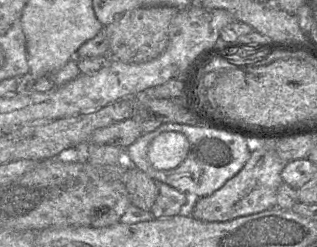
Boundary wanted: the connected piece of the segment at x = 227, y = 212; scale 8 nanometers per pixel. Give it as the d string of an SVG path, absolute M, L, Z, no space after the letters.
M274 148L255 149L243 168L221 188L194 201L190 215L202 221L223 222L275 208L277 190L283 183L281 173L287 162Z

